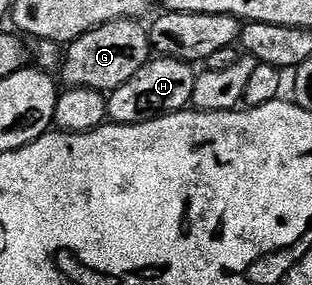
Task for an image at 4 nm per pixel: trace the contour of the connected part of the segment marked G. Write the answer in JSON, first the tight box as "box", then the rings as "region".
{"box":[61,19,153,94],"region":[[[138,19],[111,20],[72,40],[61,56],[62,83],[67,88],[88,88],[110,94],[129,82],[153,56],[148,29],[139,24],[142,23]]]}

